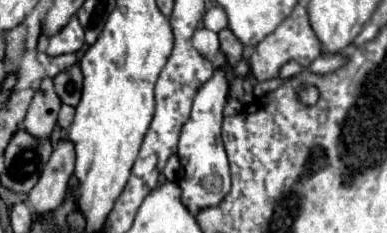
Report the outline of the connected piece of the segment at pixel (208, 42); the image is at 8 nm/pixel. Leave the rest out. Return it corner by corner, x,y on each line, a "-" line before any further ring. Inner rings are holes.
197,28
195,30
195,34
193,34
193,46
207,60
213,60
217,56
217,52
221,50
217,34
211,32
211,30
207,30
207,28

